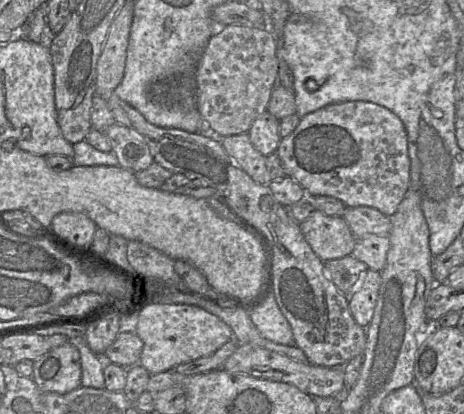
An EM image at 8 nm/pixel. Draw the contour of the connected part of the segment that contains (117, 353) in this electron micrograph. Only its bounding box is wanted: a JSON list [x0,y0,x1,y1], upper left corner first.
[102,330,143,368]

